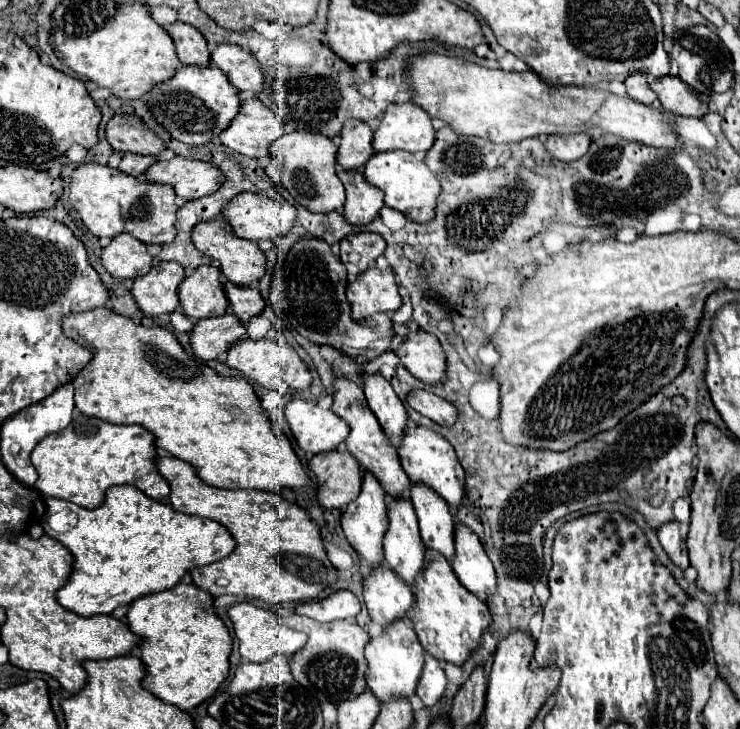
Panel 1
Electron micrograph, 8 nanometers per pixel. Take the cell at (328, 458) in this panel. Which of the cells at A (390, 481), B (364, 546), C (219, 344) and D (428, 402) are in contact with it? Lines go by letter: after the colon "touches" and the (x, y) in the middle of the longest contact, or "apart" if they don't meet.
A: touches (356, 458)
B: touches (360, 490)
C: apart
D: apart

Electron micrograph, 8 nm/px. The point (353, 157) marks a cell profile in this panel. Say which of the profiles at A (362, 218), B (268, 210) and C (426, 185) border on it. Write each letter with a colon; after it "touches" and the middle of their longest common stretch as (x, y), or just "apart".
A: touches (349, 169)
B: apart
C: touches (368, 160)

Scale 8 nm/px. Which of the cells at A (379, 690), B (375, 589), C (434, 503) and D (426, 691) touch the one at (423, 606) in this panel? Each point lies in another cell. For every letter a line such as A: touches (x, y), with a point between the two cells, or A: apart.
A: touches (417, 638)
B: touches (412, 606)
C: touches (439, 553)
D: touches (435, 658)

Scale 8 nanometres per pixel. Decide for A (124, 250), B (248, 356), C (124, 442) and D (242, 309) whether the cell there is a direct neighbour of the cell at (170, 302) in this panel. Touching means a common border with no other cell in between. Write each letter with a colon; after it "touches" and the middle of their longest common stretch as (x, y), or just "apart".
A: touches (144, 274)
B: apart
C: apart
D: apart

